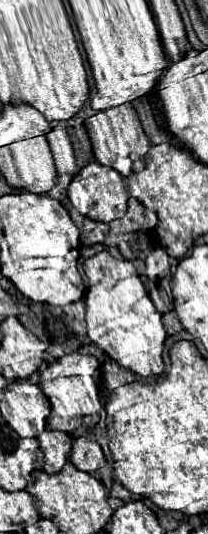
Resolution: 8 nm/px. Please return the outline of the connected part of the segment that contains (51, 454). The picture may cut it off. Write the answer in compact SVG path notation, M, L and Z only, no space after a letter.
M44 431L40 437L40 449L44 451L44 471L54 475L58 473L64 463L68 461L70 449L72 449L72 437L68 433L60 433L60 431Z

